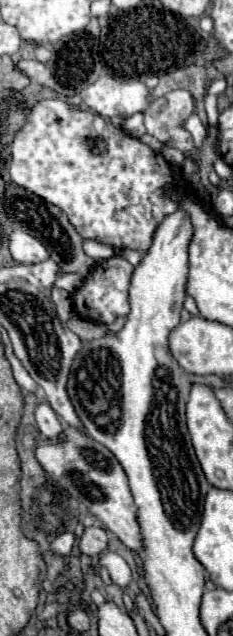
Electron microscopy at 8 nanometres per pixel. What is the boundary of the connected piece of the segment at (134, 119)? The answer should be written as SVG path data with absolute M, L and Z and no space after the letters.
M135 114L135 116L131 116L131 118L127 118L125 120L125 124L123 124L123 128L131 134L131 136L135 136L135 138L139 138L139 136L143 136L145 134L145 126L143 126L143 116L141 114Z

